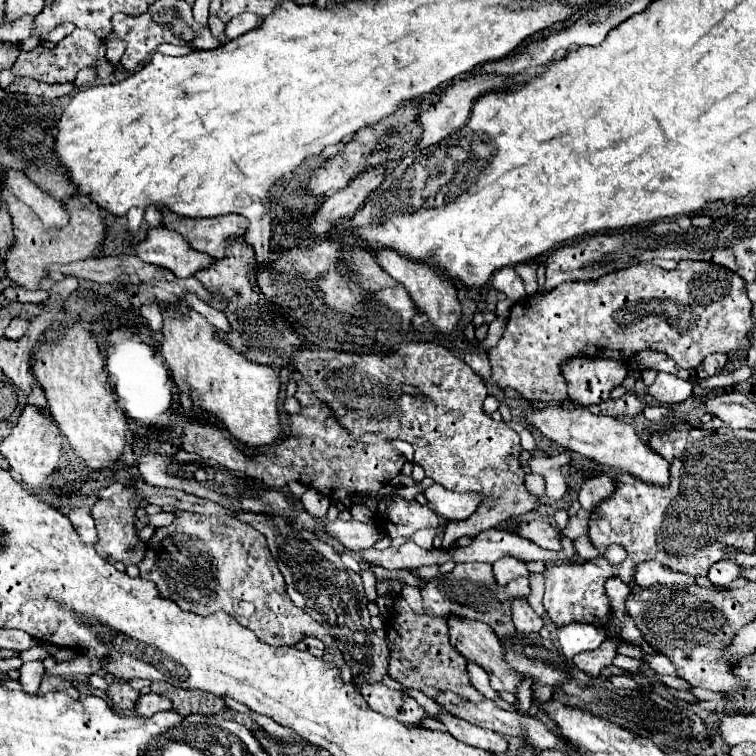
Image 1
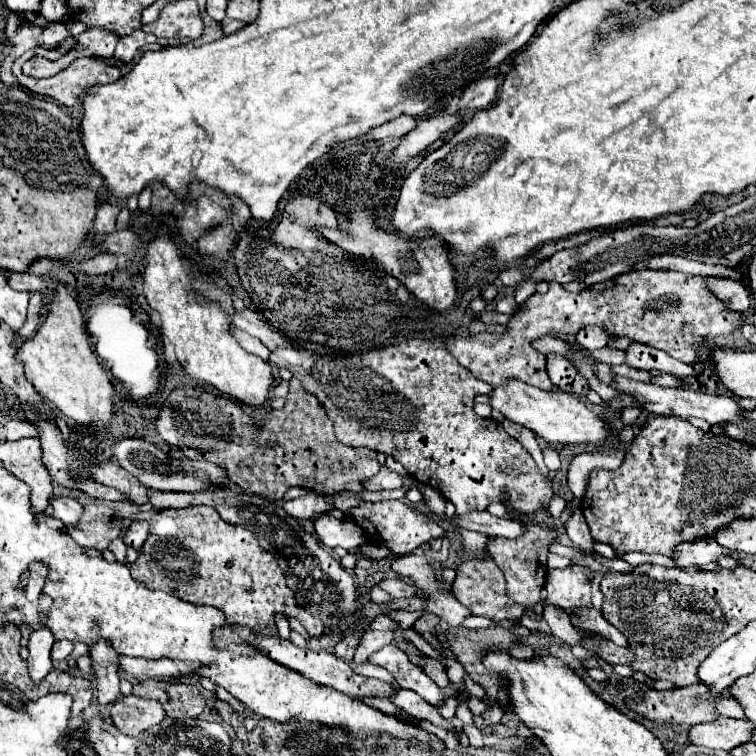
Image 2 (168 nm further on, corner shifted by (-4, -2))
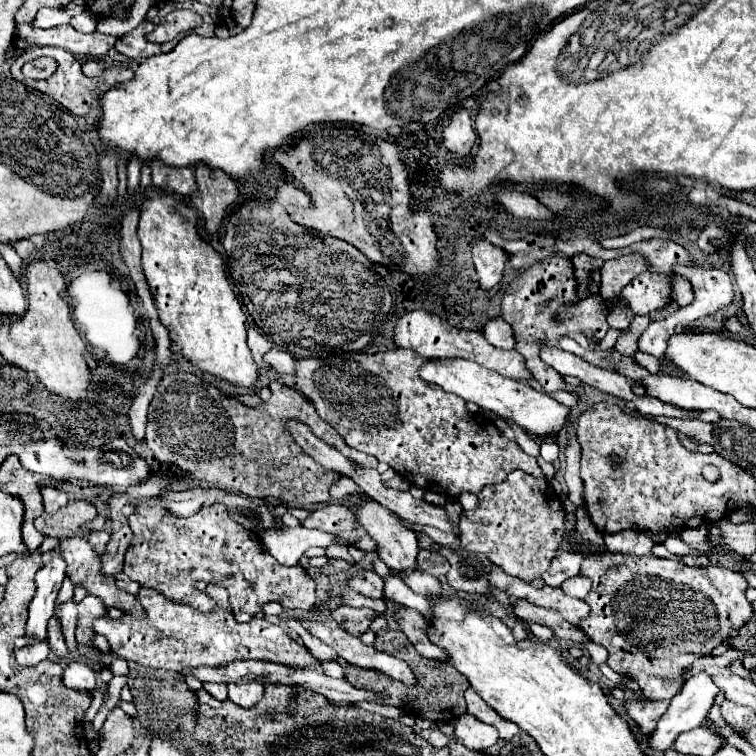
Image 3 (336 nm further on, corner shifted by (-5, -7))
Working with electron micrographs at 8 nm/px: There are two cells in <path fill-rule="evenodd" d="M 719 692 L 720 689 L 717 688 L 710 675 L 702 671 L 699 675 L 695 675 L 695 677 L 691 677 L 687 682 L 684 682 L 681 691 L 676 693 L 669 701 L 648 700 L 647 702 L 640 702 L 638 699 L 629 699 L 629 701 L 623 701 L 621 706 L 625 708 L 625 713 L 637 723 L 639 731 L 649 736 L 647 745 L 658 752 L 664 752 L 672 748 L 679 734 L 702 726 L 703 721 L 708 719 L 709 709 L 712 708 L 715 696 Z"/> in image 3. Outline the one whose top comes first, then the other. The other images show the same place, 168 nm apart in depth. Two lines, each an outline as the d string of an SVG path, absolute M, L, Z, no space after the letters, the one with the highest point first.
M704 671L684 682L681 691L669 700L669 708L659 718L655 731L648 735L647 745L658 752L667 751L667 749L672 748L672 745L675 744L675 740L678 739L679 734L682 734L684 731L695 730L699 726L702 726L703 721L708 719L707 714L709 713L709 709L712 708L715 696L719 692L720 689L717 688L714 680Z
M629 699L629 701L623 701L621 706L625 708L625 713L637 723L639 731L645 735L650 735L655 731L659 718L669 708L669 701L648 700L647 702L640 702L638 699Z

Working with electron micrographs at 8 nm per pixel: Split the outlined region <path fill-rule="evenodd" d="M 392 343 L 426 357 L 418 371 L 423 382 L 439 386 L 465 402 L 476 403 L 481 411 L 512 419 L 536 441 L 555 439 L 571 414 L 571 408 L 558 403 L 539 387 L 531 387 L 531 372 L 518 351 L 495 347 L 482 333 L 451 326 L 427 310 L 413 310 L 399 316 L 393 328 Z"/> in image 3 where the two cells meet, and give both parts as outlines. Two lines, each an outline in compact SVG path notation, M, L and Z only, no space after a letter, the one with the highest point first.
M413 310L399 316L393 328L392 343L395 347L413 350L418 355L426 357L426 360L450 358L470 359L470 361L475 361L481 367L496 371L496 373L503 375L503 377L525 382L532 381L531 372L525 366L525 358L518 351L515 351L515 349L507 350L495 347L485 339L482 333L451 326L451 324L445 322L436 314L427 310Z
M429 359L419 366L418 374L423 382L439 386L446 393L457 395L465 402L476 403L481 411L487 410L497 416L512 419L539 442L555 439L571 414L571 408L558 403L539 387L535 386L536 389L533 389L531 381L525 382L503 377L496 371L481 367L470 359Z

